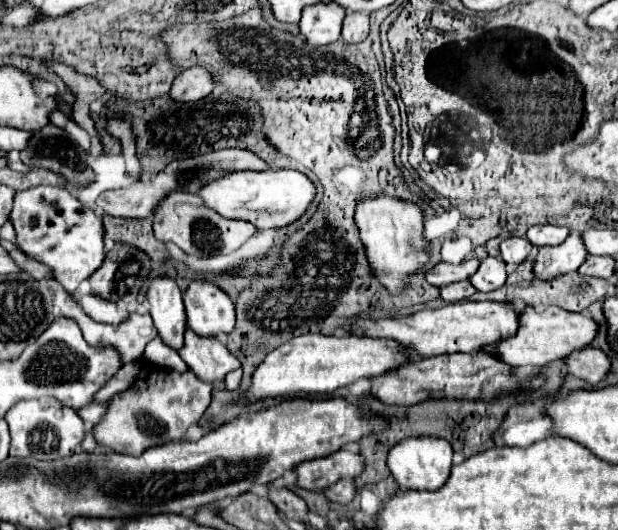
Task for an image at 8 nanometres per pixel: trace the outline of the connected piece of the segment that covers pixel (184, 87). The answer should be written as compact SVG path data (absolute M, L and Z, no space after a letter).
M189 67L189 69L181 71L175 77L169 95L175 101L183 101L183 103L199 101L199 99L211 95L215 85L217 83L215 83L213 75L207 69L203 69L203 67Z

